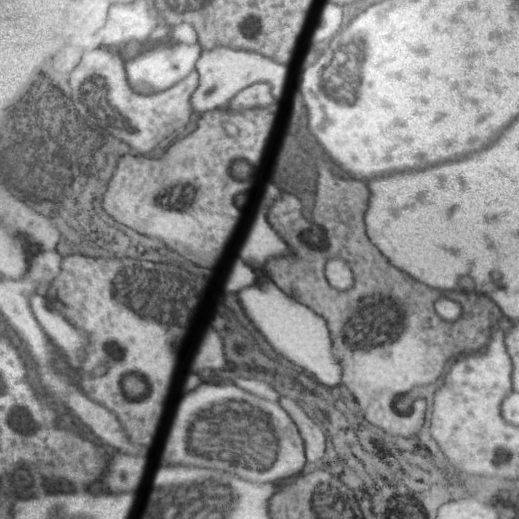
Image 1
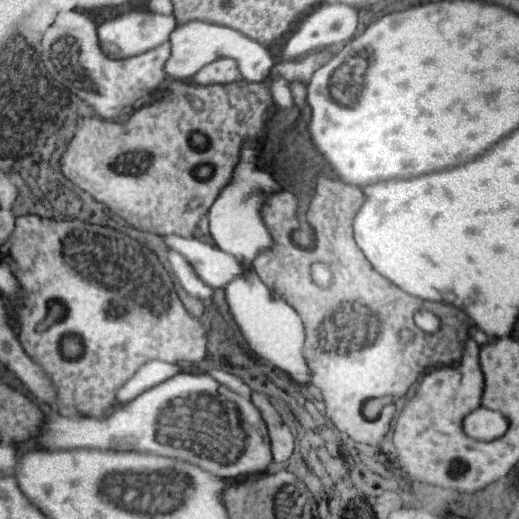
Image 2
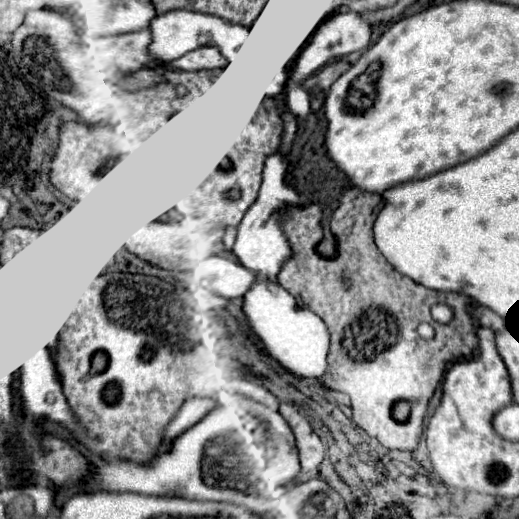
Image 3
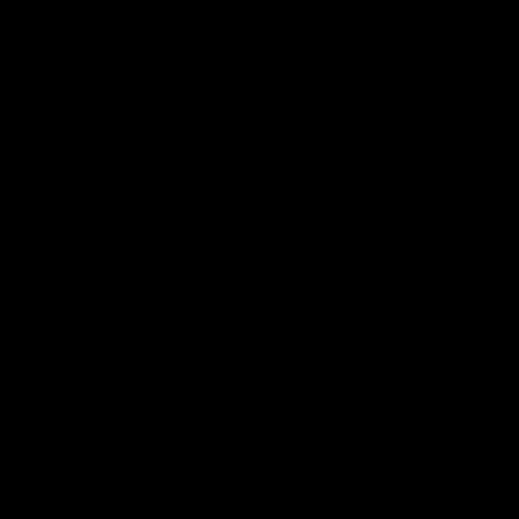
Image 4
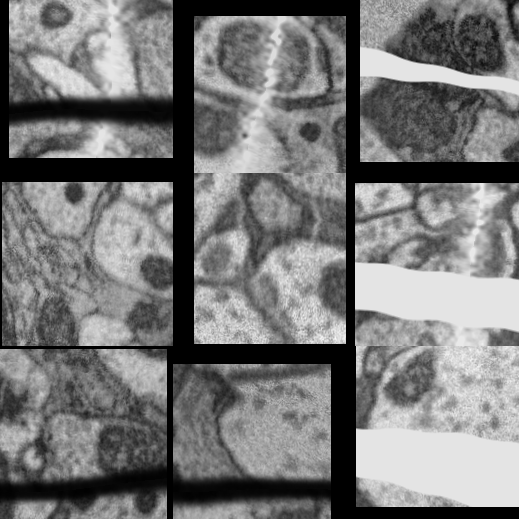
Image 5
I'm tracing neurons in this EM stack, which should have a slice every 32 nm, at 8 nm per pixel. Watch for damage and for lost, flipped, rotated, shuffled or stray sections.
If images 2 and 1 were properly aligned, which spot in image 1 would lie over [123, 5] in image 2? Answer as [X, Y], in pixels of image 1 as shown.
[147, 39]

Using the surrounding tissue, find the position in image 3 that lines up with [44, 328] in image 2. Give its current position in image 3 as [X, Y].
[87, 380]

